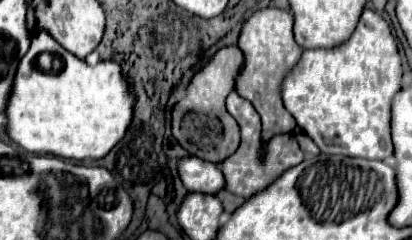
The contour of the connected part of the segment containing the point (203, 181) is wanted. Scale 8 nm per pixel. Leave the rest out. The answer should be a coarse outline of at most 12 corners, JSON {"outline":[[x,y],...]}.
{"outline":[[188,155],[176,169],[188,191],[224,187],[216,163]]}

